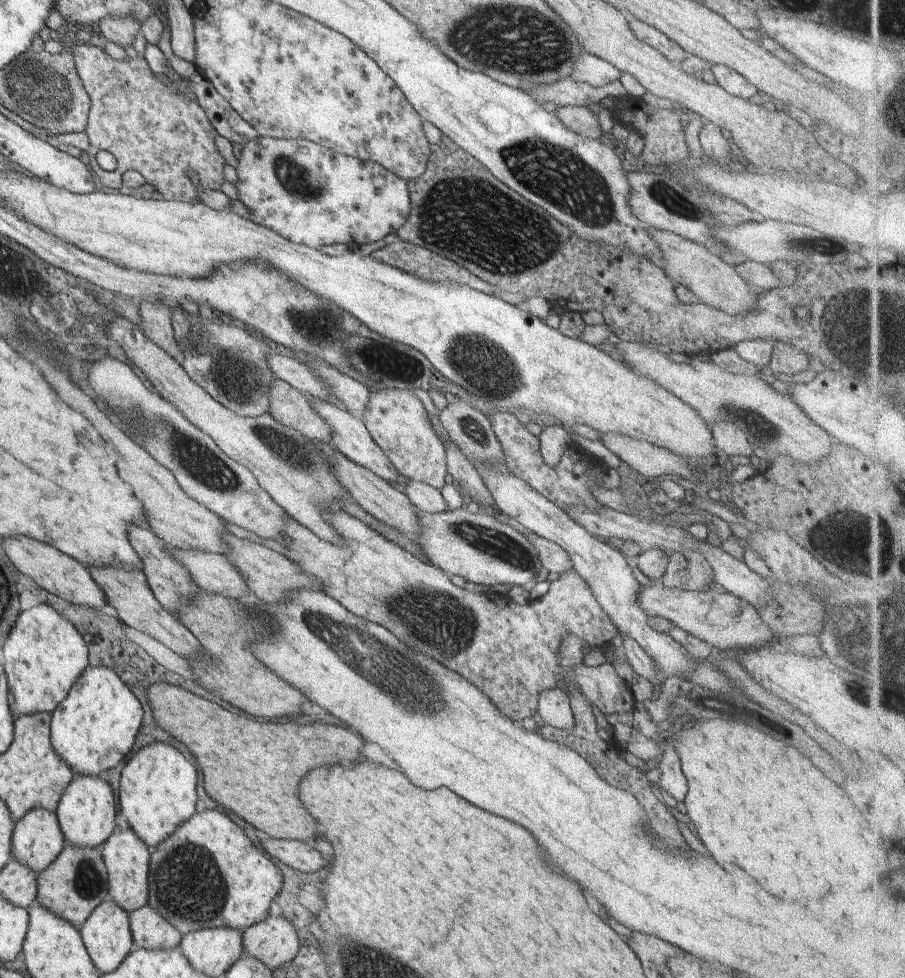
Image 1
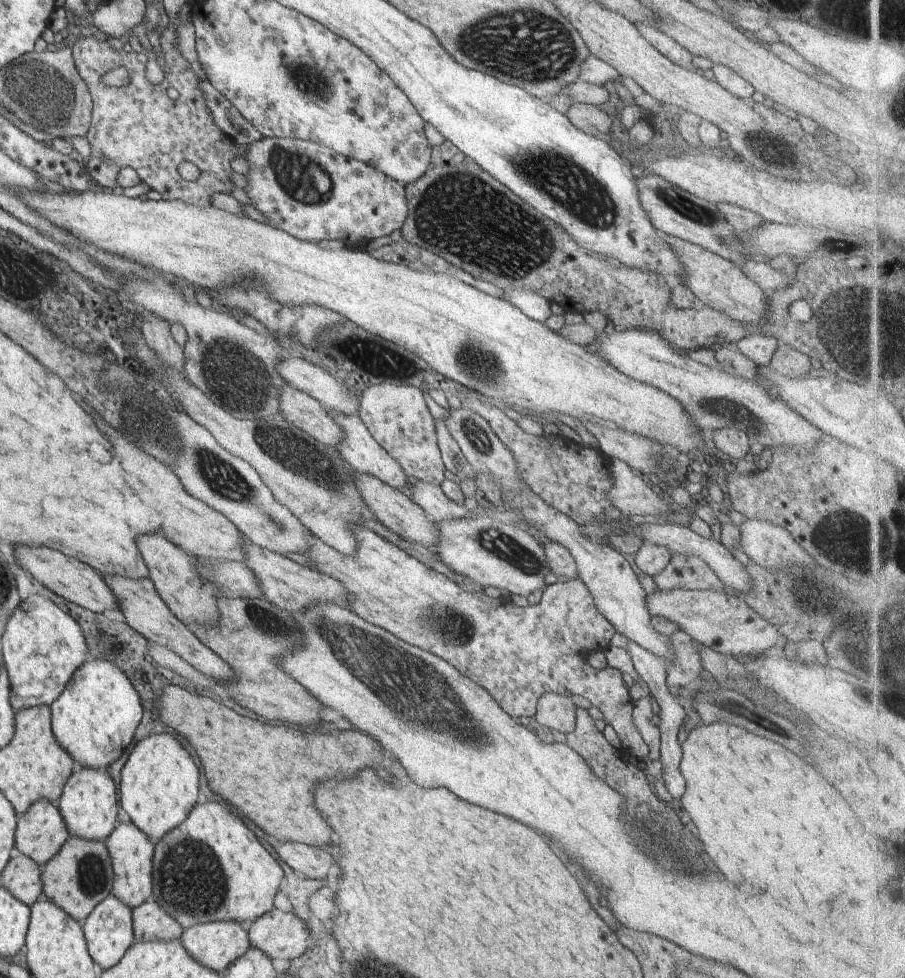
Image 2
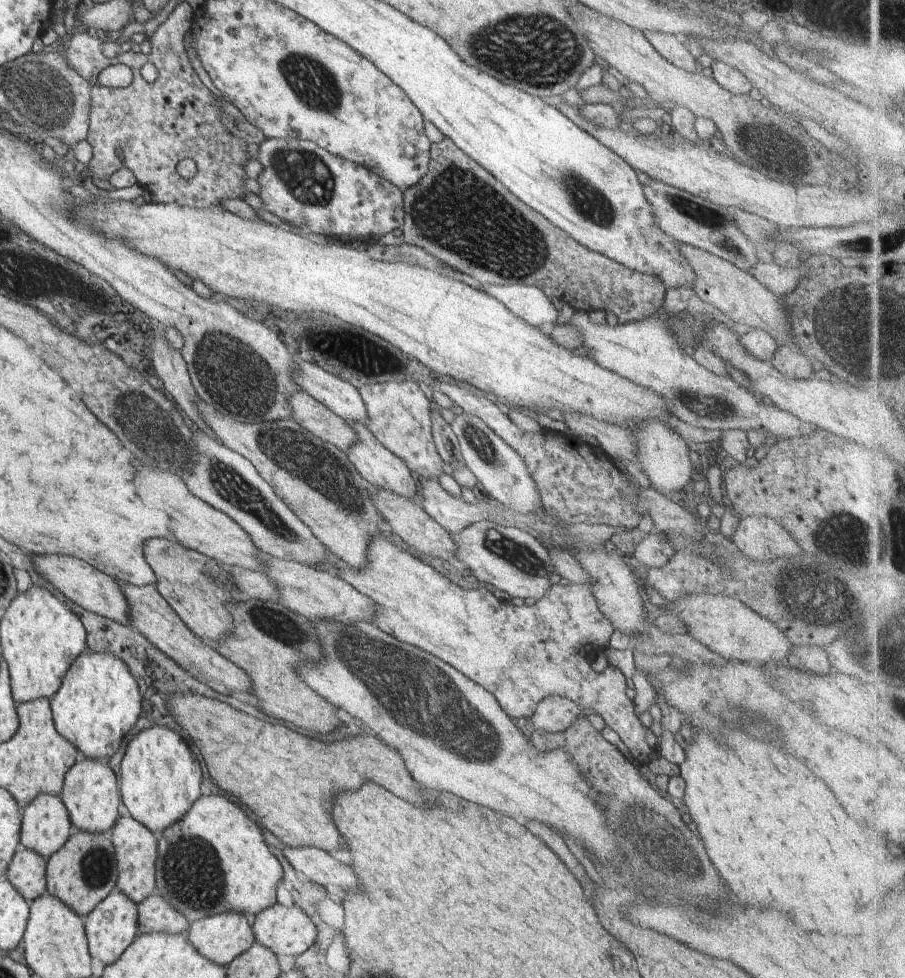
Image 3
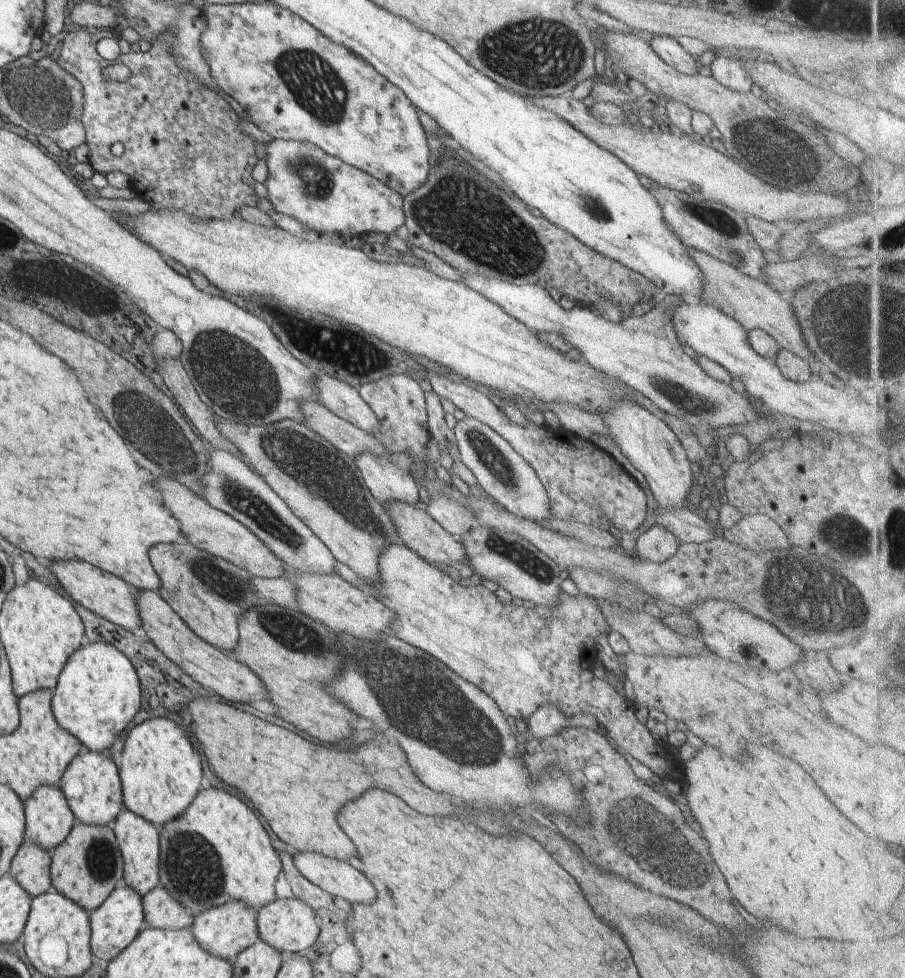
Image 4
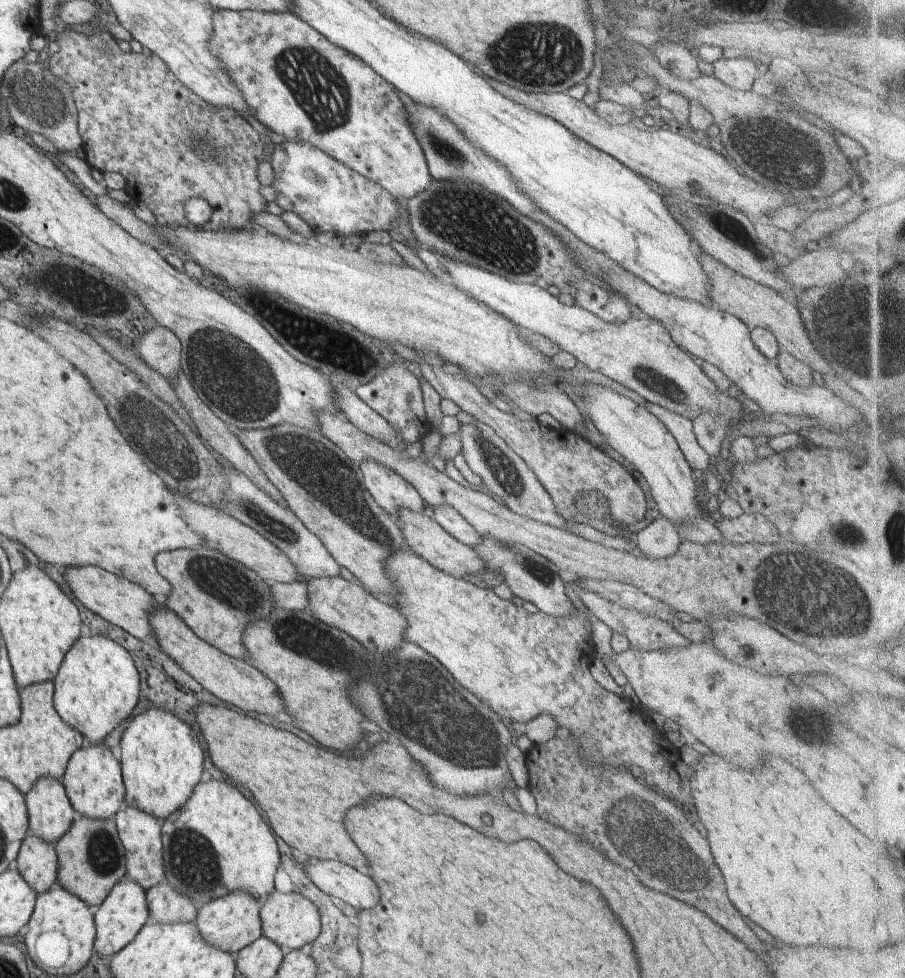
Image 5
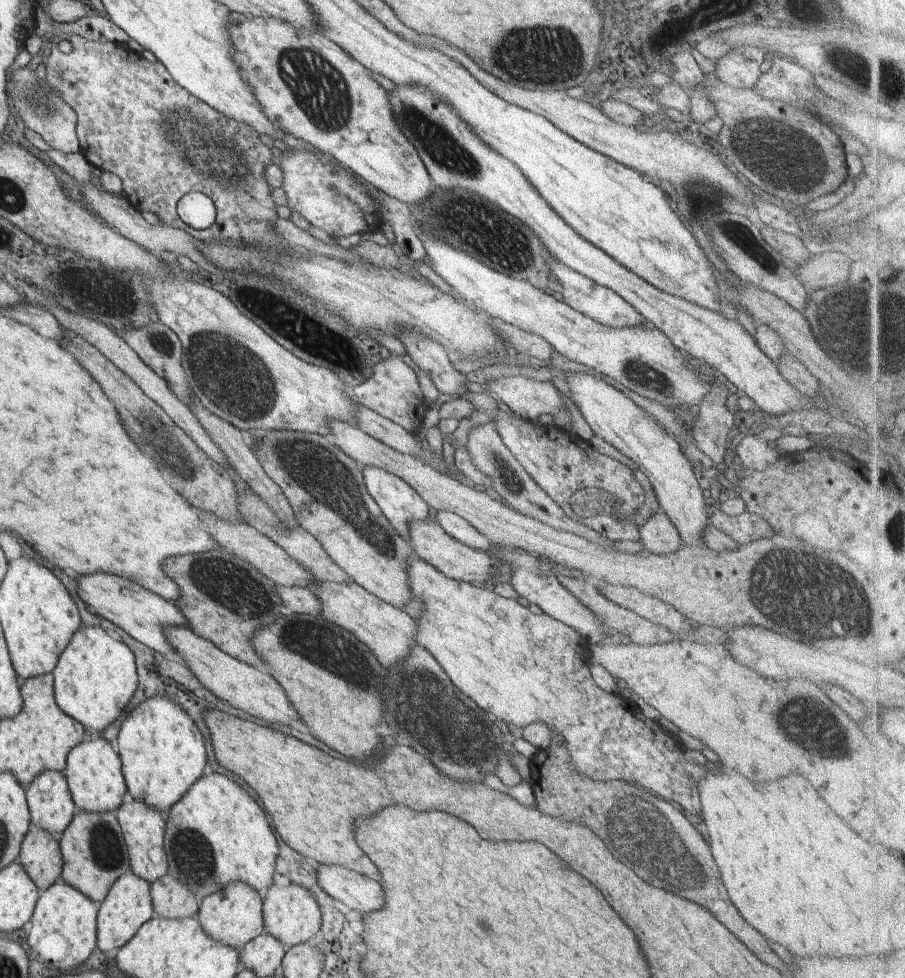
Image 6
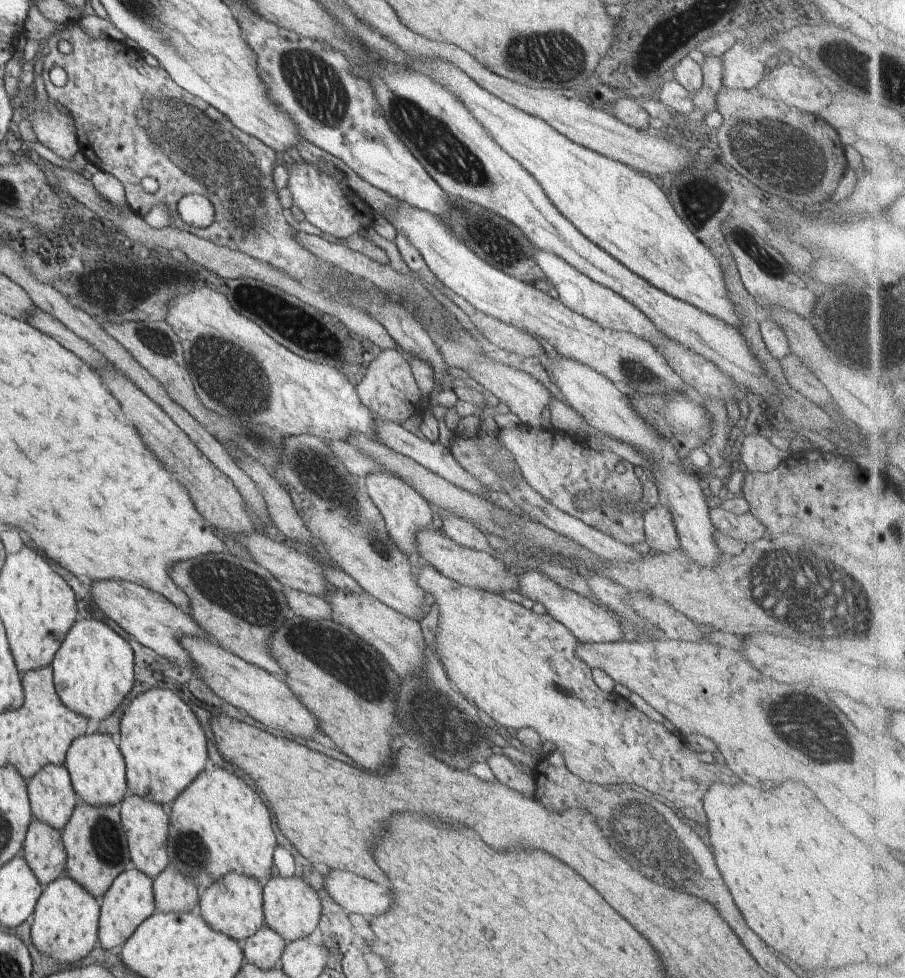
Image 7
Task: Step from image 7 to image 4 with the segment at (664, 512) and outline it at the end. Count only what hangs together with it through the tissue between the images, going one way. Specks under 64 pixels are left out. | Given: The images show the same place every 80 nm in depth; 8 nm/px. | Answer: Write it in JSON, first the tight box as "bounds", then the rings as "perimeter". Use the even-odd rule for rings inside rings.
{"bounds":[633,522,679,564],"perimeter":[[[659,522],[638,537],[633,554],[640,560],[662,564],[674,556],[679,540]]]}

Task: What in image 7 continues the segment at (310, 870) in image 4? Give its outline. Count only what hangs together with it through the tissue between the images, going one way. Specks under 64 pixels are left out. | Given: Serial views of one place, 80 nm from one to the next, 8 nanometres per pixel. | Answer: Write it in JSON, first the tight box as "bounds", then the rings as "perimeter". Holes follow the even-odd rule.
{"bounds":[325,870,390,918],"perimeter":[[[330,870],[325,877],[326,892],[347,914],[376,918],[390,908],[390,892],[376,882],[346,870]]]}

